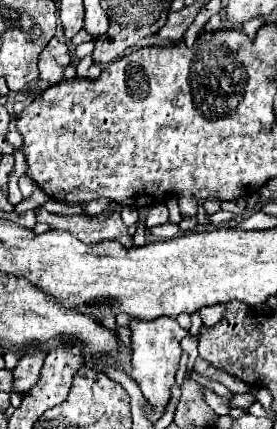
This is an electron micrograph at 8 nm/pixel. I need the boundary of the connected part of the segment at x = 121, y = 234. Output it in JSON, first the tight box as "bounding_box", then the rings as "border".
{"bounding_box":[37,203,133,247],"border":[[[111,203],[113,213],[107,219],[95,219],[87,213],[79,215],[55,215],[45,209],[37,209],[37,221],[47,223],[51,229],[65,229],[85,245],[95,245],[101,241],[119,241],[123,247],[131,247],[133,241],[127,227],[121,221],[121,205]]]}

